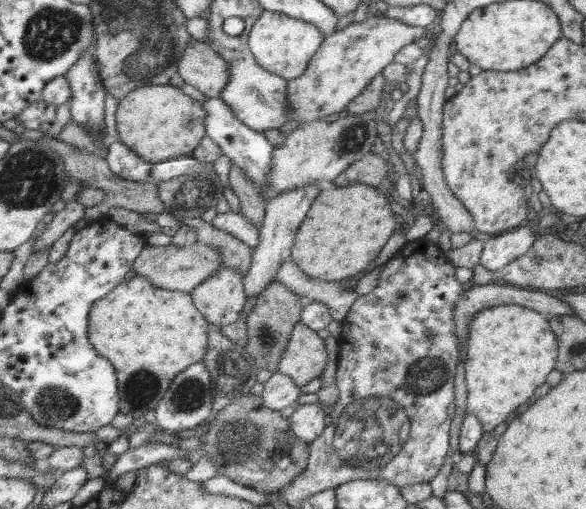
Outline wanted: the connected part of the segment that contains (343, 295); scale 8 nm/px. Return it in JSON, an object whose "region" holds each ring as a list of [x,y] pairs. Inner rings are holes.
{"region":[[[294,257],[284,261],[277,279],[290,286],[306,302],[318,302],[328,306],[330,317],[341,322],[357,300],[357,293],[346,289],[342,282],[329,282],[306,276]]]}

